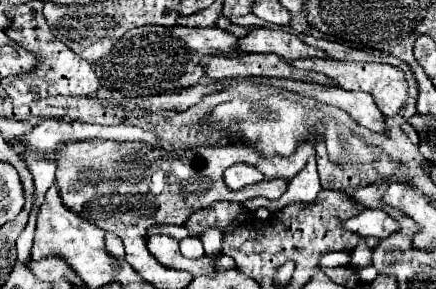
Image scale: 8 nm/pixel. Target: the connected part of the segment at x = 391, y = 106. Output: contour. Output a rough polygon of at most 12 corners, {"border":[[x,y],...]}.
{"border":[[294,59],[348,91],[366,91],[384,117],[408,97],[404,73],[382,63]]}

